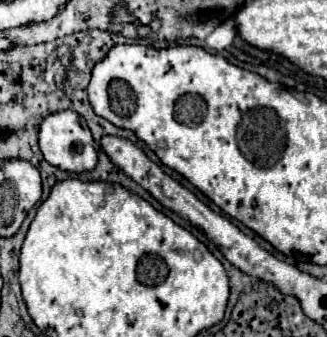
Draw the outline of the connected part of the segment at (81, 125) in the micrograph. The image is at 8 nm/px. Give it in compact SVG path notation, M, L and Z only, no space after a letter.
M60 110L60 112L54 112L46 118L42 118L40 130L38 130L38 142L40 142L44 160L60 170L86 172L86 170L92 170L98 162L96 142L92 138L92 132L90 132L86 120L72 110Z

